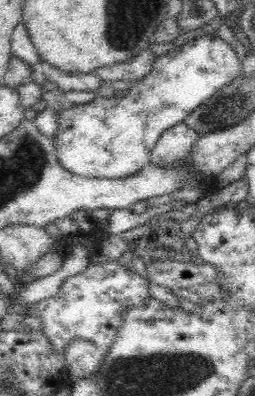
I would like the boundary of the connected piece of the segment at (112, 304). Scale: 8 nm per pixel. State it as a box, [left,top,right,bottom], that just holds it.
[24,261,150,353]

